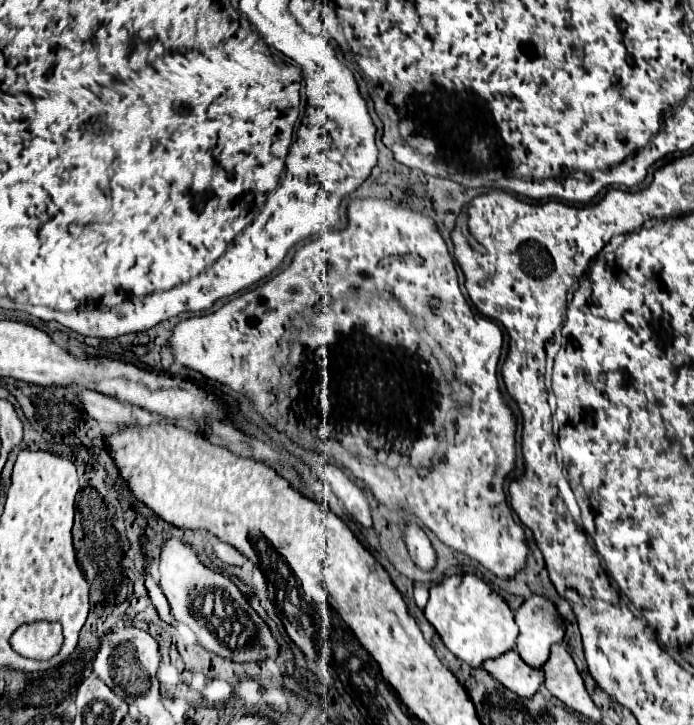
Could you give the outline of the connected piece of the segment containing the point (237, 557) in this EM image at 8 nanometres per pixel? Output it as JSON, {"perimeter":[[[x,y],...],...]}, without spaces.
{"perimeter":[[[216,540],[214,542],[214,552],[220,560],[224,560],[226,564],[232,564],[232,566],[242,566],[246,562],[246,556],[236,552],[236,548],[232,548],[230,544],[222,542],[222,540]]]}

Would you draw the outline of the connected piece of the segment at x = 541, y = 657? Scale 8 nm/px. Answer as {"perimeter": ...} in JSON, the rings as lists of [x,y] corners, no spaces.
{"perimeter":[[[532,594],[516,612],[516,624],[520,628],[516,640],[520,658],[532,668],[542,668],[548,660],[550,646],[564,640],[566,622],[556,604],[546,596]]]}

